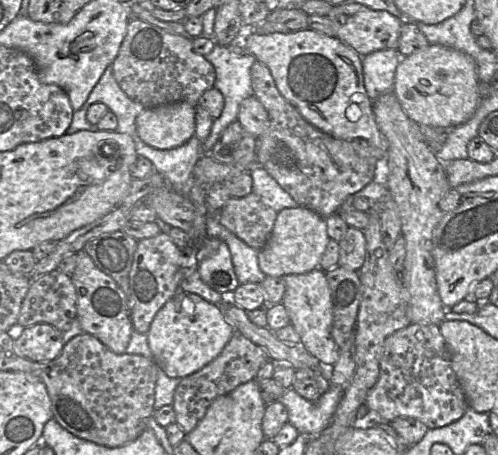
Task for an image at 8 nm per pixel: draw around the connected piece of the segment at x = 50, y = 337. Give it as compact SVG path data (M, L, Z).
M47 323L25 327L14 340L16 353L36 362L57 358L64 345L62 332Z

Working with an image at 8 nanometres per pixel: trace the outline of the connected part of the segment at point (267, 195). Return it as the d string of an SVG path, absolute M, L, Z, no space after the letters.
M255 168L250 174L253 180L252 192L277 213L285 208L299 206L264 168Z

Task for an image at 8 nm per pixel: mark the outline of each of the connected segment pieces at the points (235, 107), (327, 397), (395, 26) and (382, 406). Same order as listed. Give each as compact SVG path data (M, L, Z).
M216 44L211 53L205 55L206 59L214 66L216 79L214 87L218 89L225 98L225 106L222 114L214 119L211 131L208 137L203 141L203 152L210 153L223 131L228 125L238 120L238 112L242 101L254 95L251 79L251 67L256 62L256 58L247 53L242 57L236 56L230 51L229 47Z
M330 384L330 388L319 399L310 401L300 396L293 388L288 388L278 401L288 410L288 422L299 433L314 437L329 424L342 394L342 387Z
M352 1L334 5L327 17L335 26L335 37L354 49L360 56L384 49L397 49L402 21L387 11L373 10Z
M410 324L394 332L383 344L378 380L366 396L364 406L373 416L391 422L398 417L411 417L428 428L442 427L460 419L468 404L457 377L451 368L450 355L445 340L436 324Z

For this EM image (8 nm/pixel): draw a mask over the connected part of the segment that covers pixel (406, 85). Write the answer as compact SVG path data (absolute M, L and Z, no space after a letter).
M429 44L409 56L401 56L393 93L406 115L418 125L451 129L469 120L482 98L475 60L450 47Z

